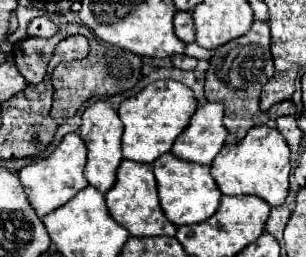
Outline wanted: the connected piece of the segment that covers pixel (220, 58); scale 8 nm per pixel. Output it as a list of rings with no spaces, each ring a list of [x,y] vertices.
[[[255,21],[253,29],[247,35],[237,37],[213,51],[213,57],[209,59],[209,69],[205,73],[205,97],[207,101],[221,103],[225,107],[223,125],[237,139],[243,139],[253,125],[261,123],[273,125],[275,117],[279,117],[281,105],[275,105],[269,111],[259,109],[261,87],[271,77],[273,77],[273,59],[269,51],[269,25],[265,21]]]

